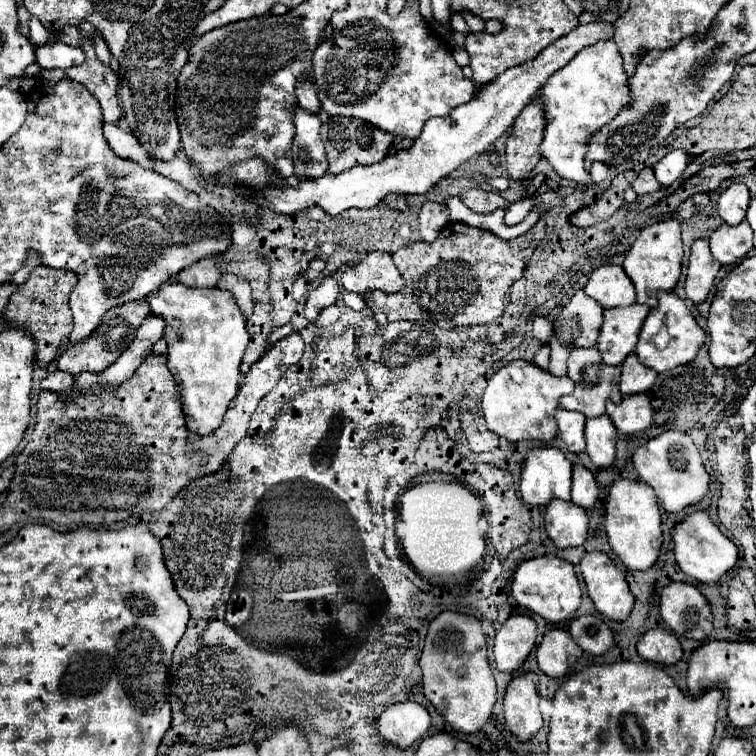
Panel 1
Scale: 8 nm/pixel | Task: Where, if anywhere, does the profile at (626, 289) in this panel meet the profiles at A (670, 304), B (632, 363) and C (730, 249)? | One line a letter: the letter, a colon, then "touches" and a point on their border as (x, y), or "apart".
A: apart
B: apart
C: apart

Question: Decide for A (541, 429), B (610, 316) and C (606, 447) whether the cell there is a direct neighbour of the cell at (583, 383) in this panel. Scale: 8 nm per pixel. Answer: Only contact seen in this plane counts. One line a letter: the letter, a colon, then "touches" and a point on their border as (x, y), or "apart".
A: touches (571, 392)
B: touches (602, 358)
C: touches (597, 416)

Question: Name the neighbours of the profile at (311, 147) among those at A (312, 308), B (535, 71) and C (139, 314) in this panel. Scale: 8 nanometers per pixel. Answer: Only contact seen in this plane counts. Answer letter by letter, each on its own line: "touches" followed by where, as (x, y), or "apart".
A: apart
B: touches (311, 178)
C: apart

